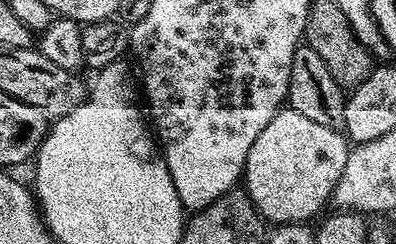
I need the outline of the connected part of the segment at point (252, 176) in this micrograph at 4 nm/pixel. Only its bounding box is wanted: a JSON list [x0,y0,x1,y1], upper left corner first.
[245,108,350,225]

